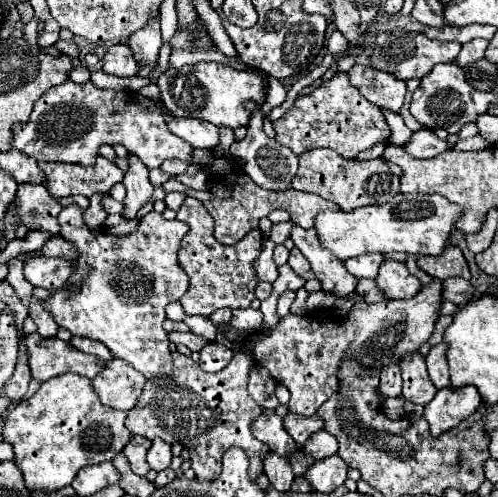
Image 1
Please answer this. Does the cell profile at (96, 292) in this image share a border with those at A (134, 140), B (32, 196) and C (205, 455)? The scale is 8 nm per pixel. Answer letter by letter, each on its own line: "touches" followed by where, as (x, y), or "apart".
A: apart
B: touches (59, 221)
C: touches (163, 373)

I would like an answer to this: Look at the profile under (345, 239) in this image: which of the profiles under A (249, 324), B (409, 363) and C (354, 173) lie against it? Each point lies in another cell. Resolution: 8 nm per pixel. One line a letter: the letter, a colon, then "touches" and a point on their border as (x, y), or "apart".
A: apart
B: apart
C: touches (370, 204)

